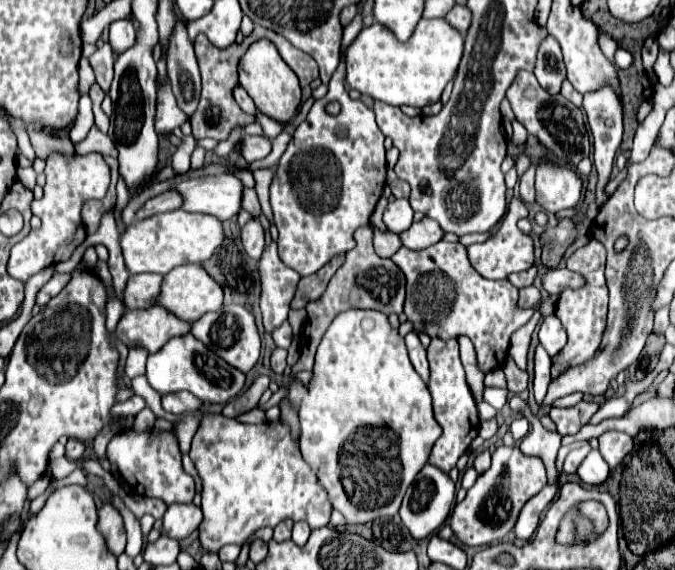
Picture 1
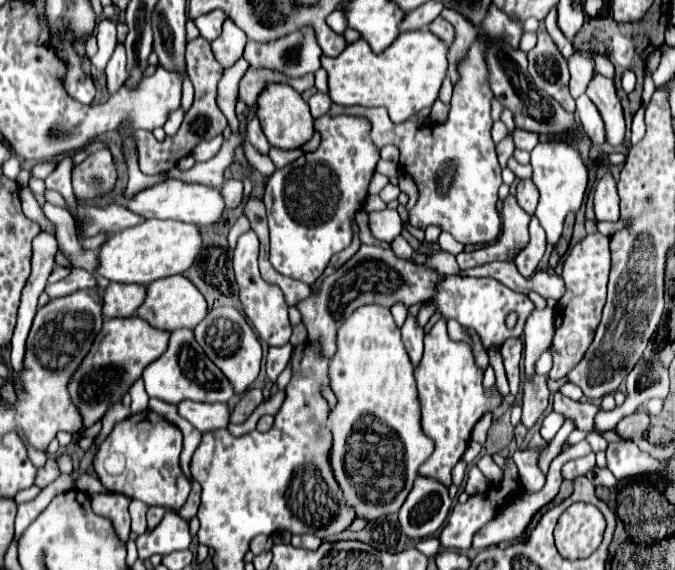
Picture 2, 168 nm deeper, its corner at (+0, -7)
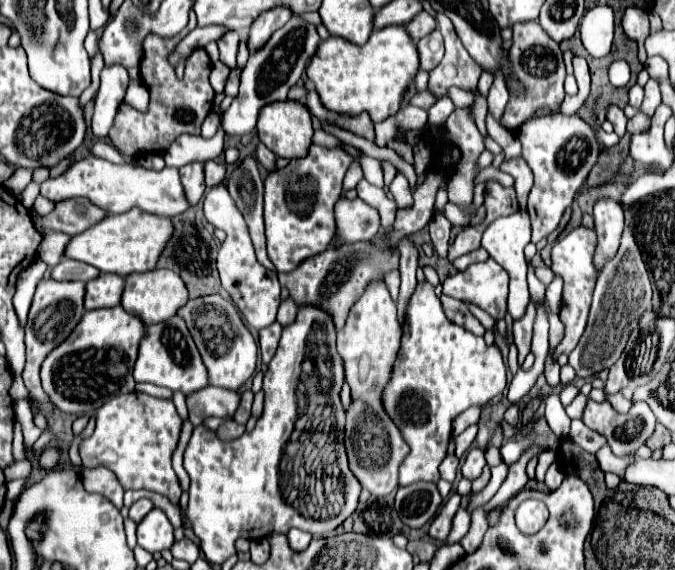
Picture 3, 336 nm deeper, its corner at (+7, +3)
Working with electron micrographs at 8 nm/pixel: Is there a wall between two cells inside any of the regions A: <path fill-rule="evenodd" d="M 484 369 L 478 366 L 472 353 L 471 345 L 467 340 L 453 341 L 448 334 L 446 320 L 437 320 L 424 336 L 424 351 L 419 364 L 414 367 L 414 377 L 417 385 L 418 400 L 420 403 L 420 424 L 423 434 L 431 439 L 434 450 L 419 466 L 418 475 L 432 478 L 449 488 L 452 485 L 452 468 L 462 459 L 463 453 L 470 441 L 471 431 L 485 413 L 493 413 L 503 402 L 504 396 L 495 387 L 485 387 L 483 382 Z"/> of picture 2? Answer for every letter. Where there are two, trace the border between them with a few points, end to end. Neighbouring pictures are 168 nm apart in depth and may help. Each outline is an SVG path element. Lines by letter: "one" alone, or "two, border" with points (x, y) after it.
A: one

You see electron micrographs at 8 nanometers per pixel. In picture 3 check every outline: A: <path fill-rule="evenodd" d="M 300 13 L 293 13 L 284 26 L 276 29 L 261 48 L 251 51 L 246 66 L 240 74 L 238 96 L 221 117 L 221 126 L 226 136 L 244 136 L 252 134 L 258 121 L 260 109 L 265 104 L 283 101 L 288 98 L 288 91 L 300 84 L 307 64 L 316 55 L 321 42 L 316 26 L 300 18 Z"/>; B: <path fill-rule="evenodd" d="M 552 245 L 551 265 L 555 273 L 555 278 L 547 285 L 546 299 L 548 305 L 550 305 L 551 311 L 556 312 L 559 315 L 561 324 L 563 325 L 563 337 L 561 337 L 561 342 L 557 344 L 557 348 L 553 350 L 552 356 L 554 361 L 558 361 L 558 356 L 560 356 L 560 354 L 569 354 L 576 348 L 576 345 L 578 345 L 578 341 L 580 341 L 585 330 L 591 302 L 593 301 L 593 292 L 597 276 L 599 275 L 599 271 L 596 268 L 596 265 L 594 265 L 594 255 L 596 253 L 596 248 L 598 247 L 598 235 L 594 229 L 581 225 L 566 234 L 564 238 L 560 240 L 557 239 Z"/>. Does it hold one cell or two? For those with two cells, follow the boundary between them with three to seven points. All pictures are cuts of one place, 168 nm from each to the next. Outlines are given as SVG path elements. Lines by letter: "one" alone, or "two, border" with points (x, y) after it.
A: one
B: two, border (555, 275), (558, 274), (562, 279), (560, 306), (557, 313)

